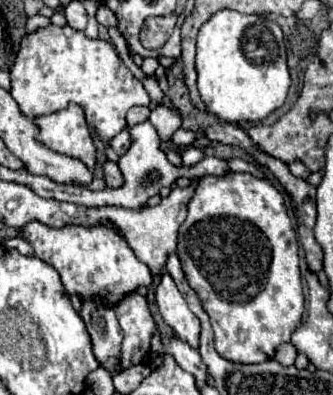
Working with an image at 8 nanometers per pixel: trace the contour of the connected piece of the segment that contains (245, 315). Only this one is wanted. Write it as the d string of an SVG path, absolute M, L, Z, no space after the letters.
M248 172L200 178L196 194L188 204L188 216L178 230L176 254L190 288L198 294L210 316L214 344L222 358L238 364L256 364L270 360L274 348L290 340L290 334L304 312L298 240L284 198L268 178L258 178Z

